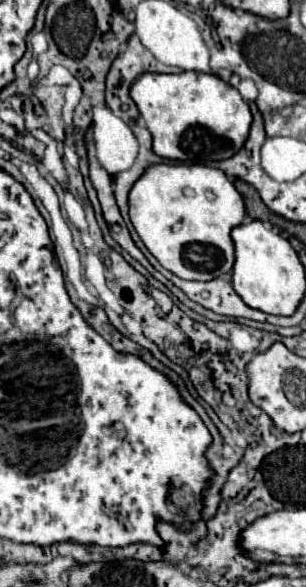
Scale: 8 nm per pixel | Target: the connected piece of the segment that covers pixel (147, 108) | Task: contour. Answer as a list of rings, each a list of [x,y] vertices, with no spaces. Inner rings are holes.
[[[143,73],[131,87],[131,99],[153,135],[155,155],[165,159],[189,163],[229,159],[247,141],[249,125],[253,121],[249,105],[241,99],[239,91],[209,73]]]

